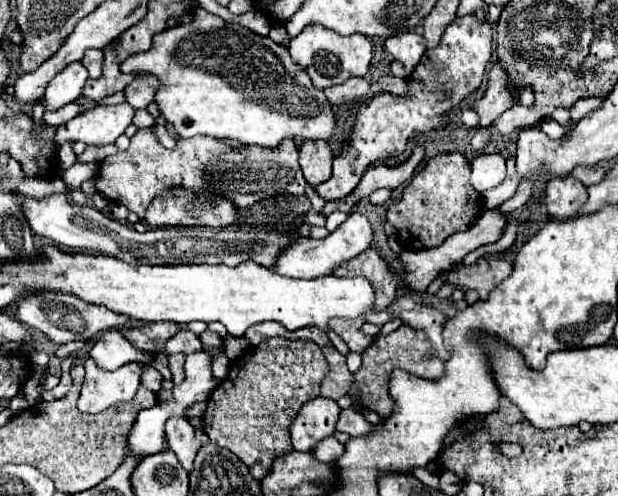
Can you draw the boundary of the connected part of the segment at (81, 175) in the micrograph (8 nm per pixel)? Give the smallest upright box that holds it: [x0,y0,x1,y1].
[61,165,94,188]

